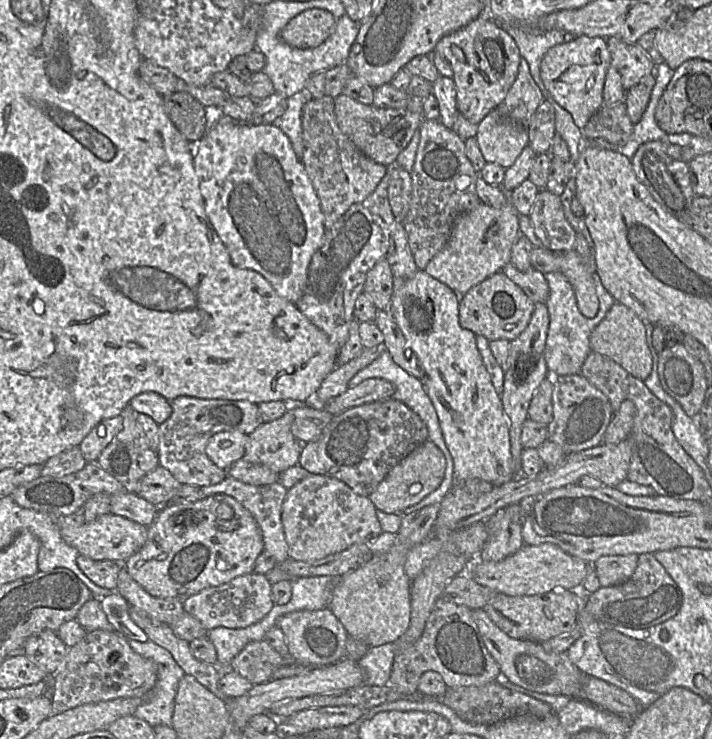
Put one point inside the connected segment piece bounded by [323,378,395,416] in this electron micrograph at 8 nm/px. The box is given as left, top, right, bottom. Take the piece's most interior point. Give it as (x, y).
(373, 389)

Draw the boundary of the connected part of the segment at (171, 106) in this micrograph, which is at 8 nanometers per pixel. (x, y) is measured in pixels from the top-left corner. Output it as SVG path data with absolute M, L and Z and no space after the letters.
M174 92L162 97L174 126L191 144L197 144L206 133L205 108L186 92Z

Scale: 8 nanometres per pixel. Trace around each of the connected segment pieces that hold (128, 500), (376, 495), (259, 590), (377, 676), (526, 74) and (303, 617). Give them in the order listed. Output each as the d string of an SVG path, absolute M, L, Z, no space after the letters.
M122 491L110 498L111 514L123 516L147 527L155 520L158 512L157 506L136 493Z
M426 440L389 471L375 491L369 495L369 499L380 511L387 514L400 514L435 491L444 478L445 470L444 454L433 442Z
M249 573L219 586L210 587L183 601L184 612L196 617L207 631L226 627L245 628L263 619L274 606L266 574Z
M394 643L369 648L369 651L358 661L364 673L363 685L384 686L389 684L394 656Z
M521 58L515 81L504 100L495 109L502 117L528 127L543 101L543 94L531 77L528 63Z
M330 608L290 612L280 617L277 624L285 636L287 655L296 663L327 666L344 658L348 634Z

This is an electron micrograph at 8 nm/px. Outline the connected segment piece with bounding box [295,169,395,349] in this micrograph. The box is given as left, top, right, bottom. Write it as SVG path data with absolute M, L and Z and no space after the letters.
M387 169L367 199L352 205L333 227L325 230L323 242L312 256L304 293L295 303L310 322L328 335L338 349L348 339L355 302L364 293L368 272L379 260L386 258L389 249L390 233L395 224L388 199L389 178Z

